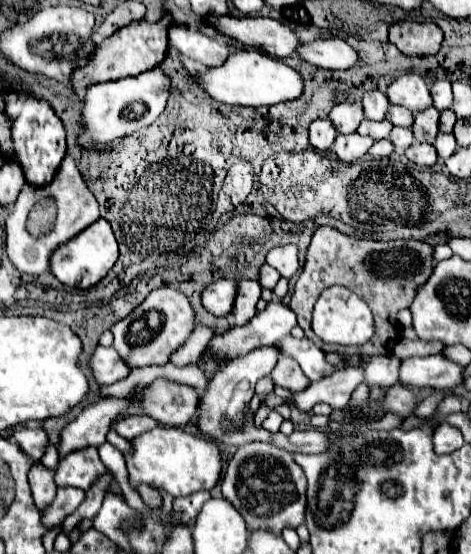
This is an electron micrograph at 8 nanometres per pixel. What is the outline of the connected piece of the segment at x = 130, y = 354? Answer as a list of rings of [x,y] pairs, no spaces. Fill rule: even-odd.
[[[162,286],[162,288],[152,290],[152,292],[146,296],[146,300],[144,300],[132,314],[128,314],[124,320],[120,320],[120,322],[116,322],[116,324],[112,326],[114,348],[120,352],[120,356],[122,356],[128,364],[132,364],[132,366],[136,366],[136,368],[140,368],[140,366],[162,366],[162,364],[169,362],[172,352],[176,352],[176,348],[180,348],[180,346],[190,338],[190,334],[194,332],[194,326],[196,326],[196,316],[194,316],[194,308],[192,308],[188,296],[182,294],[180,290],[170,288],[170,286]],[[148,310],[156,310],[156,312],[160,312],[160,314],[164,316],[162,330],[160,330],[156,336],[152,336],[148,342],[144,342],[144,344],[142,344],[142,342],[130,342],[130,338],[128,338],[128,328],[130,328],[130,324],[132,324],[134,320],[142,318]]]

